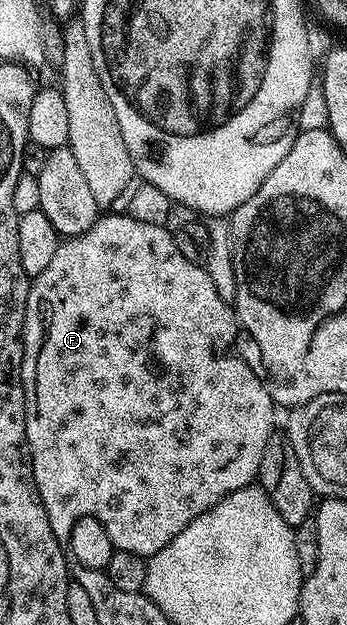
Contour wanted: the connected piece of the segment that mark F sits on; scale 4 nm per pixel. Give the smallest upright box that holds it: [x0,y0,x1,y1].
[21,214,275,546]

